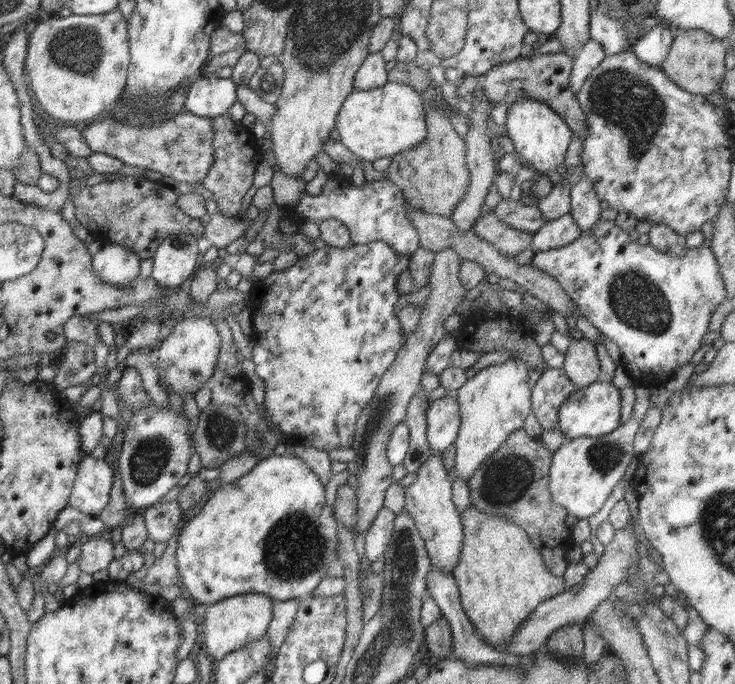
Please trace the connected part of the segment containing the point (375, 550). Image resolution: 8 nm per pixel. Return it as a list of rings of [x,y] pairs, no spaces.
[[[382,507],[378,511],[373,525],[366,531],[364,536],[366,553],[364,557],[370,564],[378,561],[382,555],[386,554],[394,534],[394,519],[395,514],[390,509]]]

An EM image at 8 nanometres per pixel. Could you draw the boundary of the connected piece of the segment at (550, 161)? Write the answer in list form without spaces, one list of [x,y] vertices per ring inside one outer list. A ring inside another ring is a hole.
[[[534,98],[514,102],[507,113],[507,136],[512,140],[520,158],[530,164],[534,172],[544,172],[547,175],[548,170],[557,170],[558,165],[564,162],[571,142],[572,133],[566,122],[550,106]]]

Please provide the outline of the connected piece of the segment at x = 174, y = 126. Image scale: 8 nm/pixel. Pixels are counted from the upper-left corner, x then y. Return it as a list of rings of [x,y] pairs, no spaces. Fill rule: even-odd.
[[[186,112],[176,115],[172,119],[166,119],[155,124],[152,128],[132,127],[128,124],[118,123],[115,119],[92,120],[88,124],[81,125],[82,137],[93,153],[107,154],[121,160],[127,168],[135,167],[160,172],[165,178],[174,178],[176,182],[200,183],[206,178],[212,164],[214,164],[214,125],[212,118],[200,117]]]

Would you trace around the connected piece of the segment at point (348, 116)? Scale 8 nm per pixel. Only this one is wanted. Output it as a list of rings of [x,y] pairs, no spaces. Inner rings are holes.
[[[387,82],[370,91],[354,91],[342,104],[336,117],[340,142],[366,162],[390,158],[399,152],[418,147],[426,139],[423,101],[420,93],[407,84]]]

